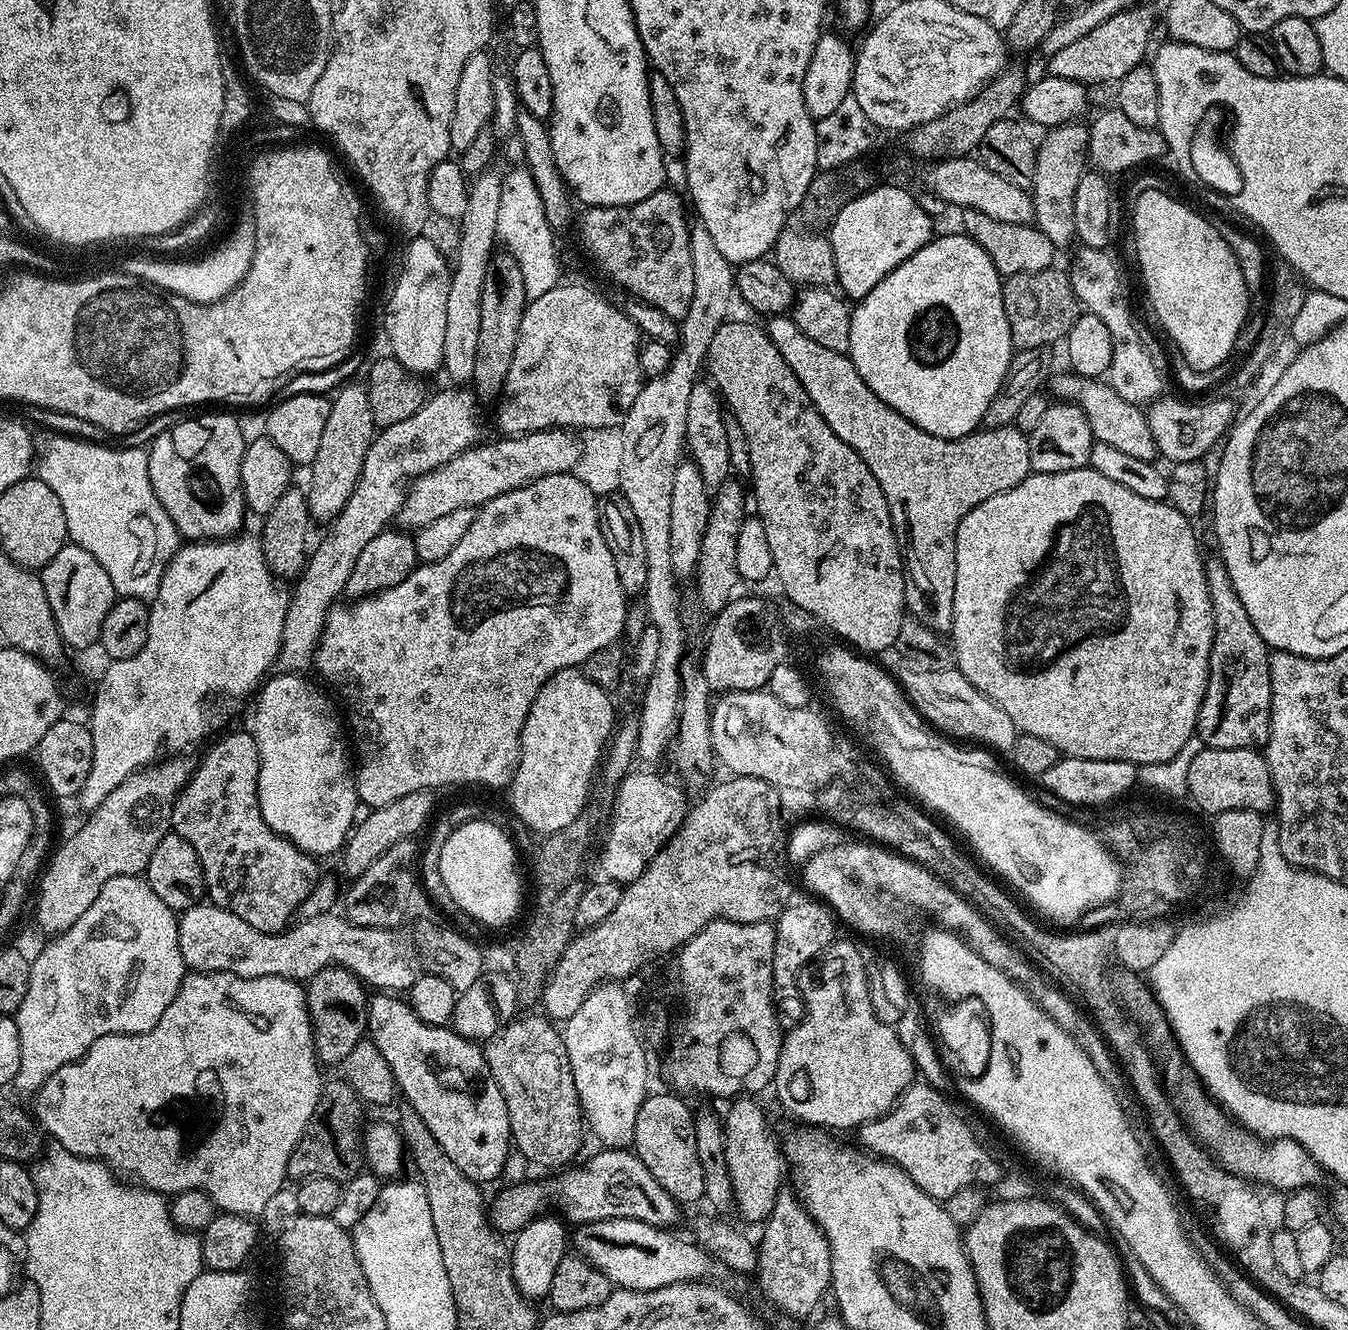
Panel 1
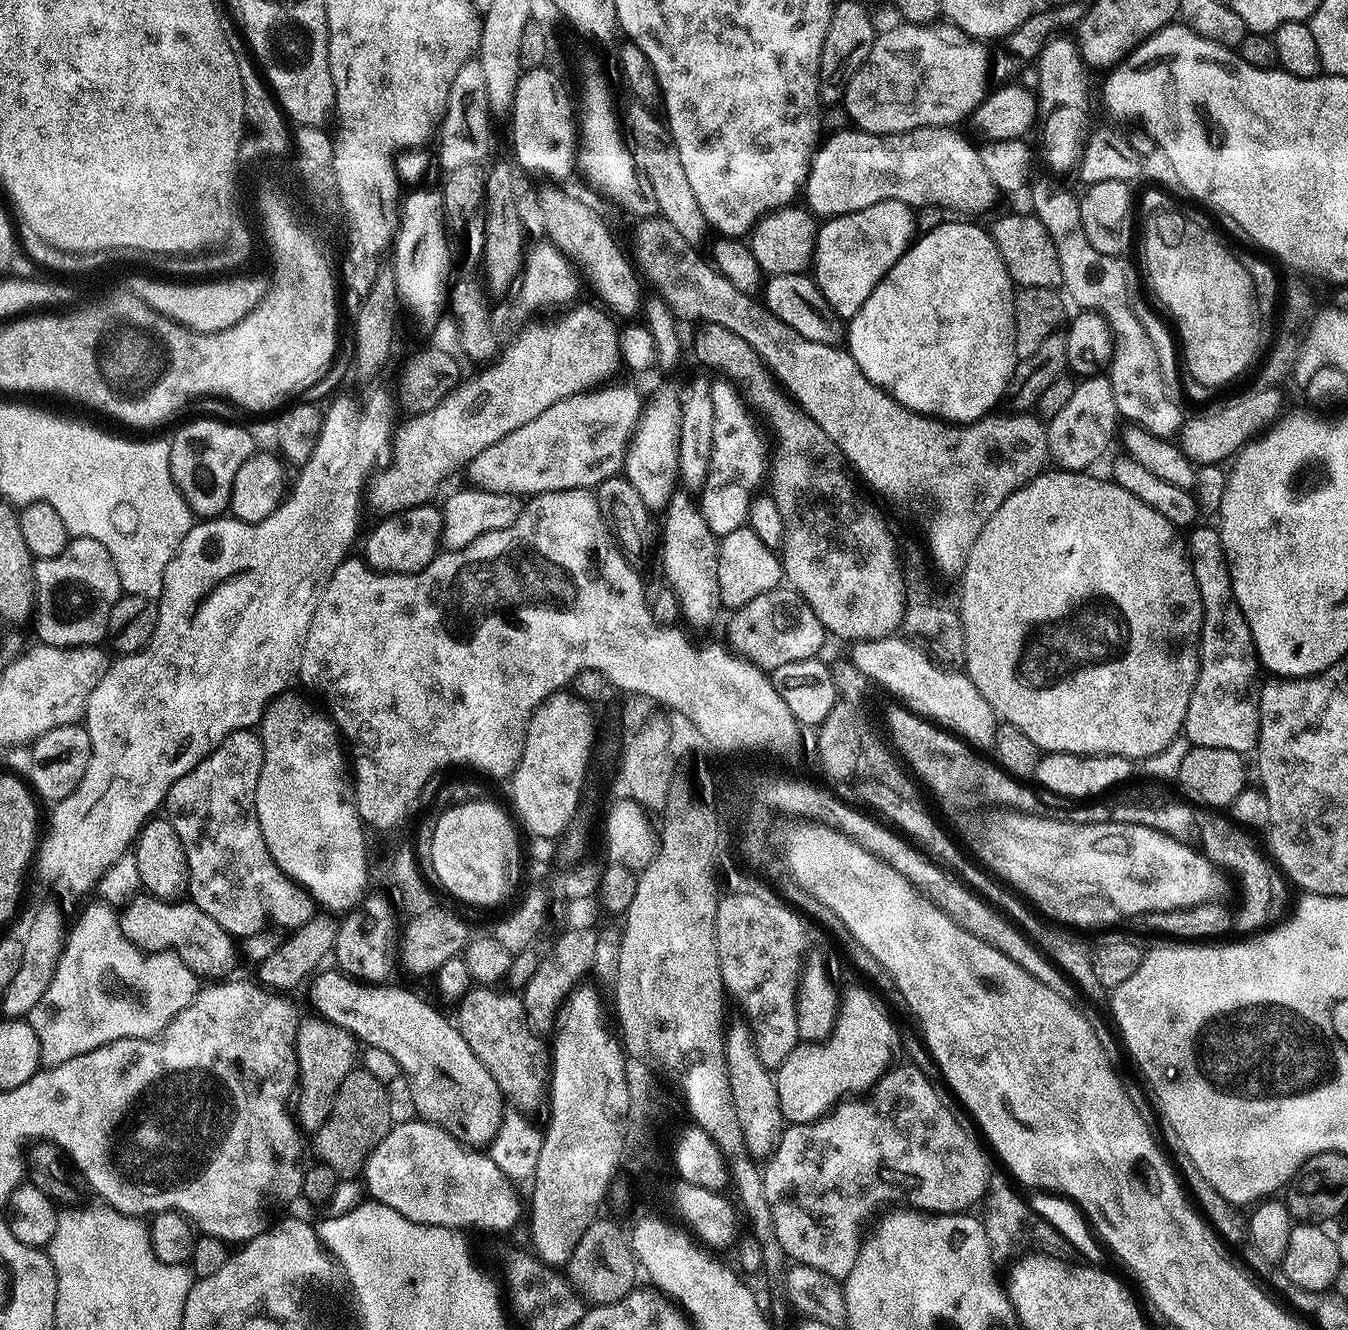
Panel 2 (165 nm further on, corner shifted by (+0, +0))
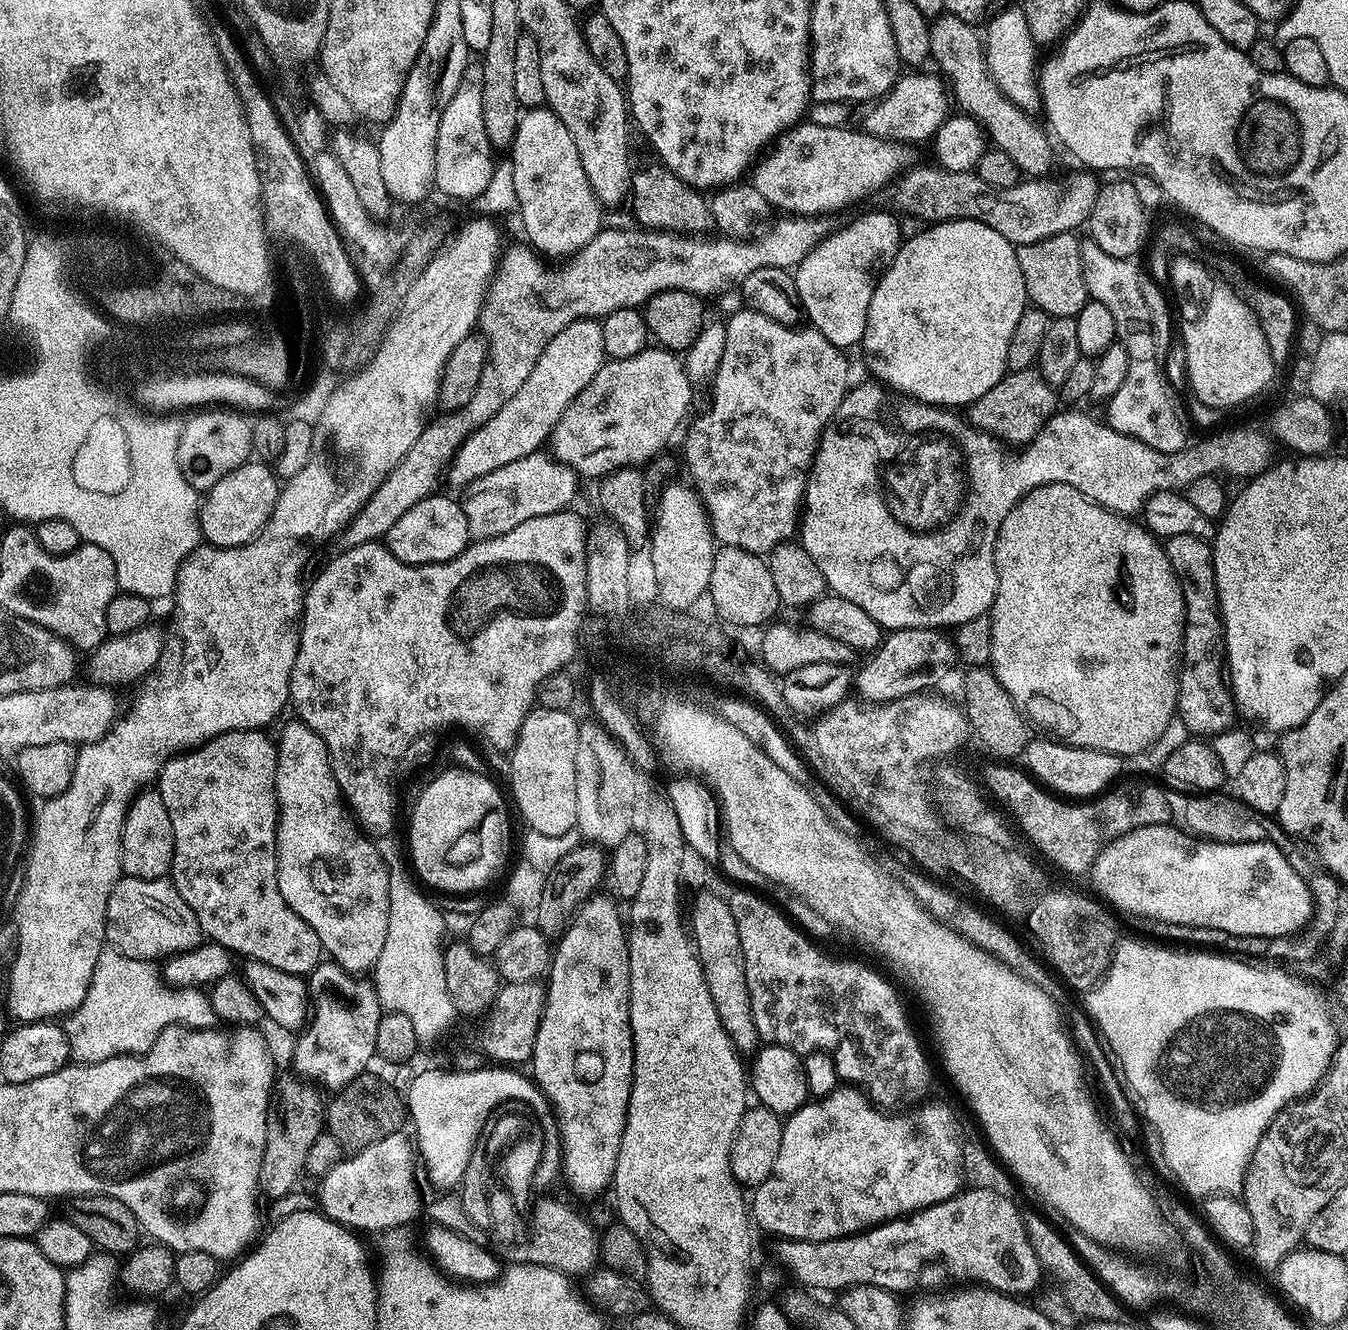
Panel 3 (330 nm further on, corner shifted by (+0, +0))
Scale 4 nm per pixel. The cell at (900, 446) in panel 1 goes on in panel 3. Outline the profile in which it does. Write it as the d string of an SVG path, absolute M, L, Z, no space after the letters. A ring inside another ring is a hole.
M1035 367L1008 372L997 384L990 386L982 398L967 405L966 419L973 428L987 432L1005 445L1027 446L1057 411L1056 396L1052 392L1055 392L1053 385L1046 383Z

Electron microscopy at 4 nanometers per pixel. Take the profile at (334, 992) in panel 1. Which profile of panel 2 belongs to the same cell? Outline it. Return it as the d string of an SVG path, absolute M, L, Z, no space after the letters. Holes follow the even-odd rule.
M311 1018L301 1019L296 1026L296 1074L298 1087L294 1092L294 1119L301 1129L308 1134L315 1134L330 1118L332 1103L336 1101L346 1074L358 1064L358 1041L352 1033L340 1028L329 1020Z

